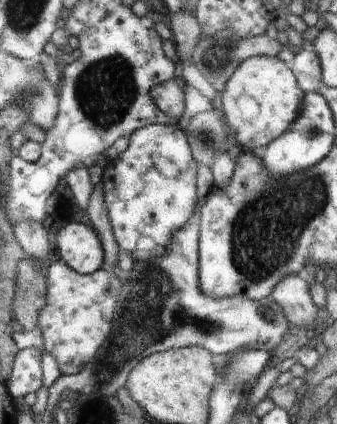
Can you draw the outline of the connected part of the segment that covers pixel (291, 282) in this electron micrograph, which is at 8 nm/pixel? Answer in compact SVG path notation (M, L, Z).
M290 274L282 278L268 298L282 308L290 324L299 328L312 326L318 317L318 308L303 274Z

